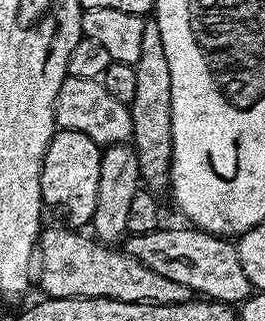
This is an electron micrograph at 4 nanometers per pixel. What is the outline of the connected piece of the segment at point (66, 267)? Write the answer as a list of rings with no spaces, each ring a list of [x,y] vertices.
[[[60,226],[44,229],[37,243],[41,258],[43,254],[43,271],[40,274],[38,271],[37,282],[43,285],[42,293],[46,297],[116,298],[122,302],[157,304],[188,301],[189,291],[185,284],[177,284],[177,280],[168,280],[161,272],[153,272],[153,268],[130,258],[122,249],[112,248],[91,236],[86,238],[78,229]]]

